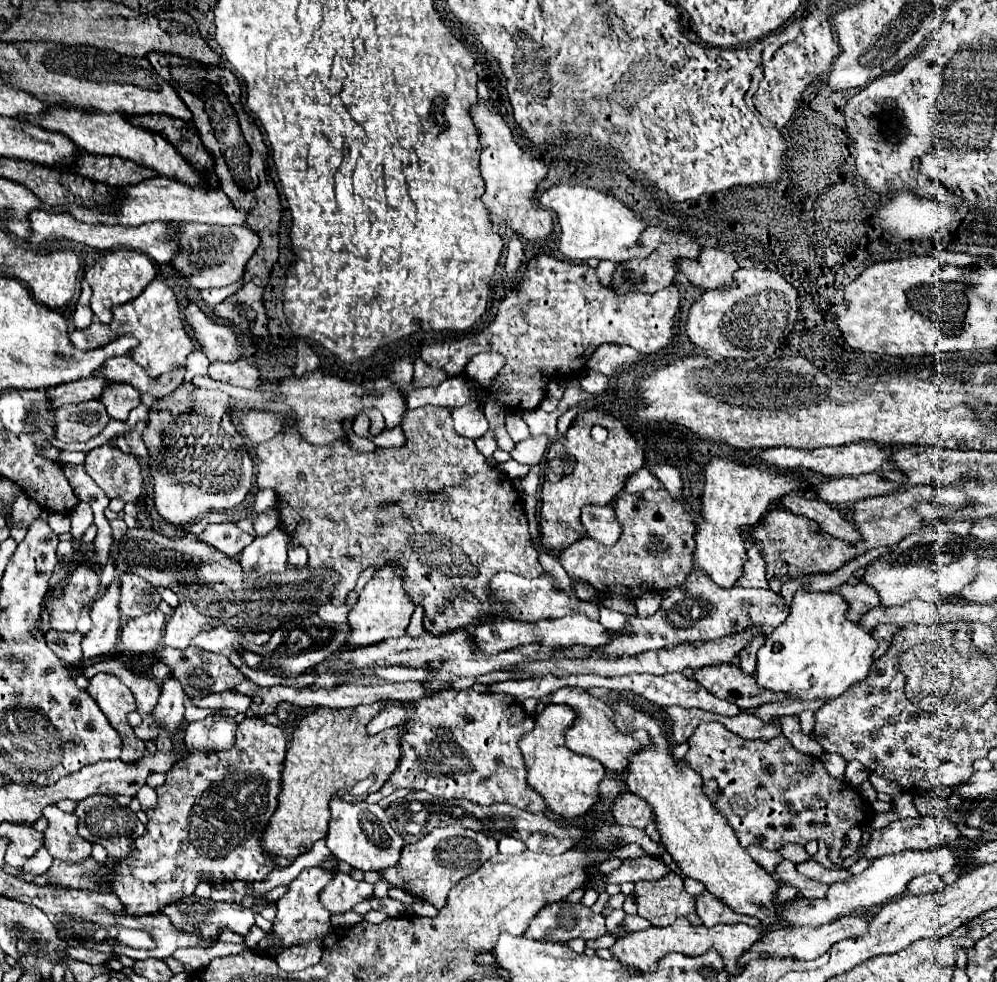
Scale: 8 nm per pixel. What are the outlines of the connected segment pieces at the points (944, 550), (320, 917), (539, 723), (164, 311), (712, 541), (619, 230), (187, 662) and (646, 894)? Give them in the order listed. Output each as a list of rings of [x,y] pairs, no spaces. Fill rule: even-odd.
[[[927,527],[901,539],[899,543],[889,547],[885,555],[875,559],[867,567],[863,575],[863,583],[867,583],[877,591],[881,599],[879,605],[883,607],[903,605],[913,599],[935,603],[937,599],[951,597],[955,591],[963,589],[969,581],[973,581],[975,565],[977,565],[973,553],[975,547],[969,535],[957,537],[937,527]]]
[[[311,867],[301,871],[301,875],[289,883],[287,893],[277,901],[277,915],[271,921],[273,927],[267,933],[267,937],[257,943],[257,951],[265,957],[275,957],[279,949],[285,947],[293,947],[293,945],[303,945],[303,943],[311,943],[315,939],[325,939],[327,933],[333,931],[333,923],[331,923],[331,915],[327,913],[327,909],[321,905],[319,901],[319,891],[333,879],[333,875],[329,871],[323,871],[319,867]],[[275,939],[279,939],[279,945],[275,943]]]
[[[547,705],[537,715],[535,729],[523,735],[519,741],[529,787],[543,797],[547,811],[567,821],[583,817],[587,811],[591,811],[591,807],[599,801],[599,783],[605,777],[605,767],[599,761],[577,755],[565,747],[563,735],[573,725],[573,721],[575,721],[575,711],[571,711],[571,707]]]
[[[163,281],[149,283],[137,299],[115,307],[111,325],[119,325],[113,333],[115,337],[133,335],[139,341],[139,345],[131,349],[129,355],[137,365],[141,365],[147,371],[151,379],[157,379],[161,373],[171,371],[173,365],[185,365],[187,355],[193,351],[193,341],[185,333],[175,293]]]
[[[733,457],[711,459],[705,469],[705,487],[701,495],[703,507],[695,529],[695,553],[691,569],[707,573],[707,577],[719,587],[731,589],[737,579],[743,577],[743,565],[749,561],[743,533],[751,529],[751,525],[761,521],[773,499],[787,495],[799,485],[801,479],[793,475],[783,475],[761,465],[743,465],[737,463]]]
[[[555,185],[539,197],[539,205],[543,205],[545,209],[553,209],[557,213],[557,219],[559,219],[559,225],[561,225],[561,245],[559,245],[559,249],[569,259],[587,261],[587,259],[595,257],[595,259],[609,259],[609,261],[629,261],[629,259],[643,259],[651,251],[647,247],[637,245],[637,239],[643,233],[645,223],[639,221],[635,217],[635,213],[629,211],[621,201],[617,201],[615,197],[605,195],[597,189],[583,187],[583,185]]]
[[[189,645],[187,649],[179,651],[179,649],[173,649],[173,647],[161,647],[159,651],[155,653],[143,653],[143,655],[129,655],[127,659],[127,665],[131,669],[143,669],[147,671],[151,665],[155,665],[159,659],[163,659],[163,663],[167,663],[167,667],[171,667],[171,673],[175,679],[179,679],[185,695],[189,699],[203,699],[211,693],[221,693],[221,691],[229,691],[233,687],[237,687],[245,675],[223,655],[215,655],[215,653],[207,653],[207,651],[201,651],[199,647],[193,647]]]
[[[669,873],[659,881],[635,883],[637,913],[651,921],[651,925],[667,927],[677,917],[689,919],[693,925],[701,925],[695,911],[695,897],[683,887],[683,877]]]

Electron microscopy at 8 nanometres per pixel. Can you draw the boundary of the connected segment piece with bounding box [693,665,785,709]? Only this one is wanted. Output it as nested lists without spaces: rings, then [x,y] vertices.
[[[711,665],[695,671],[695,681],[719,699],[735,703],[739,709],[751,709],[761,703],[781,701],[783,693],[771,693],[757,687],[753,675],[745,675],[737,665]]]

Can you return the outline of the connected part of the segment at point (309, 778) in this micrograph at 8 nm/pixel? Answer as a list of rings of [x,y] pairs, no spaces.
[[[379,701],[353,709],[317,707],[301,719],[285,757],[277,811],[263,831],[263,851],[275,855],[277,869],[289,867],[303,849],[311,849],[315,841],[327,837],[327,823],[331,819],[329,801],[333,797],[345,797],[363,781],[373,779],[371,785],[363,787],[361,795],[355,795],[355,803],[365,801],[369,793],[383,787],[399,765],[399,729],[393,727],[379,735],[369,735],[365,731],[371,717],[375,717],[383,705],[391,703],[399,705],[399,701]]]

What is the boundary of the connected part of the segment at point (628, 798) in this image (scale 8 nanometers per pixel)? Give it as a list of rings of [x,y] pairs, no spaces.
[[[629,791],[619,795],[611,807],[611,813],[615,817],[615,823],[621,827],[645,829],[651,823],[651,807],[647,807],[639,795],[631,795]]]

